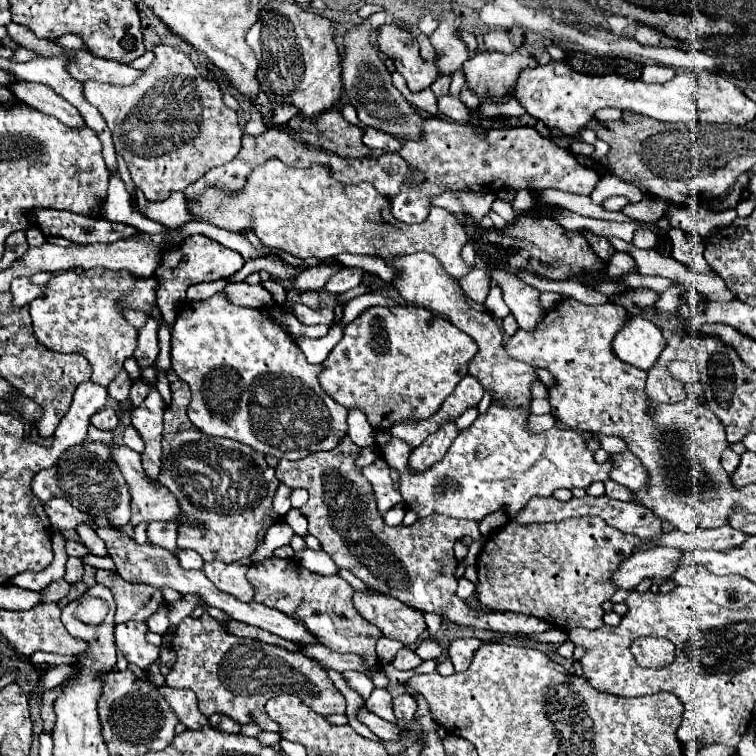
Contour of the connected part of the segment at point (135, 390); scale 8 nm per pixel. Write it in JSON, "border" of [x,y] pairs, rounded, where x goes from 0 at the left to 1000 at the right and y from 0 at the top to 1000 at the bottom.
{"border":[[[183,501],[183,504],[177,504],[169,528],[172,528],[177,536],[185,536],[185,530],[190,530],[190,528],[196,525],[196,520],[198,520],[196,515],[198,515],[198,509],[193,509],[188,501]]]}

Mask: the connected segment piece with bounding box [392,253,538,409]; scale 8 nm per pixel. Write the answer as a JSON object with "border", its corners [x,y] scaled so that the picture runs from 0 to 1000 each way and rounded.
{"border":[[[548,335],[540,340],[529,340],[529,345],[521,345],[521,356],[526,356],[529,364],[519,374],[540,401],[550,401],[556,406],[569,409],[571,414],[590,419],[598,430],[603,430],[608,438],[614,438],[630,451],[632,467],[622,475],[619,491],[624,499],[635,504],[635,509],[643,517],[651,520],[651,530],[661,530],[669,538],[698,541],[704,533],[704,509],[712,504],[709,488],[690,478],[680,478],[669,470],[664,446],[667,440],[656,430],[646,409],[616,393],[606,374],[587,358],[582,345],[577,345],[577,340],[571,340],[569,335]]]}

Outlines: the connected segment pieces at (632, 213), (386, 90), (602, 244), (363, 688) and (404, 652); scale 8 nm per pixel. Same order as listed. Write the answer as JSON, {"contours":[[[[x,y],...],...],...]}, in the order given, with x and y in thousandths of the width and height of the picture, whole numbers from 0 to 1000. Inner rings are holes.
{"contours":[[[[852,258],[852,263],[849,263],[847,269],[828,271],[828,274],[823,276],[823,282],[825,282],[828,287],[839,287],[841,292],[857,292],[857,295],[862,295],[862,292],[870,292],[870,290],[878,284],[881,271],[884,271],[884,269],[881,269],[878,263]]],[[[495,17],[476,33],[458,41],[455,70],[450,73],[455,123],[460,126],[460,131],[466,131],[466,142],[471,142],[474,157],[479,160],[479,165],[497,168],[511,176],[521,176],[529,184],[550,184],[550,181],[556,181],[556,163],[561,157],[548,147],[548,142],[519,112],[519,102],[503,75],[503,67],[489,54],[489,46],[495,41],[500,41],[511,28],[513,28],[511,17]]],[[[775,306],[772,311],[778,313],[780,327],[788,332],[788,337],[791,337],[796,345],[804,345],[804,340],[807,340],[807,337],[810,337],[810,332],[812,332],[812,327],[807,324],[807,319],[802,319],[802,316],[796,316],[796,313],[791,313],[791,311],[786,311],[786,308],[780,308],[780,306]]],[[[455,888],[455,898],[460,901],[463,911],[468,911],[471,917],[476,917],[476,922],[484,927],[489,922],[489,917],[495,914],[495,903],[492,898],[487,898],[481,890],[474,888]]],[[[529,858],[526,864],[524,864],[524,869],[521,869],[521,874],[519,874],[519,880],[524,882],[524,885],[529,885],[529,888],[545,888],[545,885],[550,885],[553,880],[558,877],[558,872],[548,864],[548,861],[542,861],[542,858]]]]}

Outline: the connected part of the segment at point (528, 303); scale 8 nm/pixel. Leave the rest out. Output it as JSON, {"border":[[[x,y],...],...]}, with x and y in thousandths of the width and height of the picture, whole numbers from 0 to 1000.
{"border":[[[648,358],[648,366],[664,380],[667,398],[675,406],[677,417],[683,419],[688,435],[706,438],[714,422],[720,419],[720,411],[714,409],[714,401],[712,401],[714,385],[667,358]]]}

